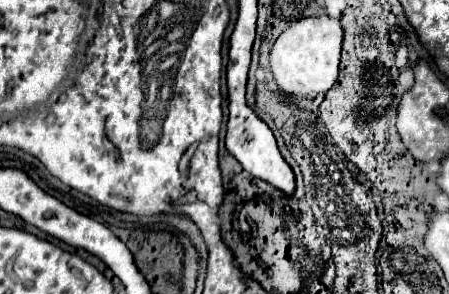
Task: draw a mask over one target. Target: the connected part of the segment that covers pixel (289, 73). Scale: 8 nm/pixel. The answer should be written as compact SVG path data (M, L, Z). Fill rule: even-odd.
M329 16L301 18L299 22L291 24L285 32L281 32L269 52L271 74L279 90L293 96L317 96L327 92L337 80L341 40L343 40L343 28L339 20L333 20ZM329 78L331 78L331 86L329 86Z

